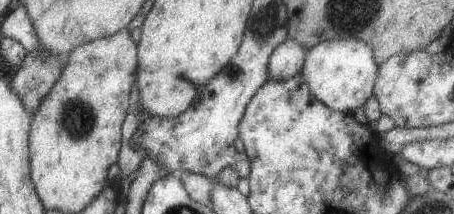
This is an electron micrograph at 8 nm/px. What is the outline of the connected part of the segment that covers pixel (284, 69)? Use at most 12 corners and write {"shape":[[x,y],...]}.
{"shape":[[287,39],[271,53],[268,78],[300,74],[307,49]]}

